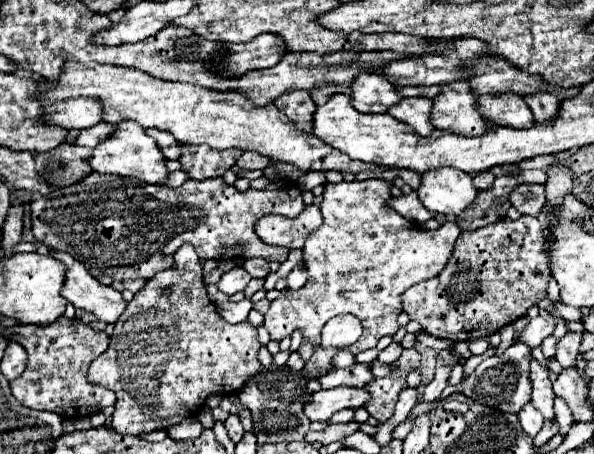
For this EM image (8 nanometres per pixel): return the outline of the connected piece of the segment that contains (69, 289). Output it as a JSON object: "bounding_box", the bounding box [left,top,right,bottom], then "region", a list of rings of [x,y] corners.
{"bounding_box":[51,251,125,323],"region":[[[51,251],[51,255],[65,265],[65,283],[61,295],[75,307],[97,315],[99,321],[117,323],[119,315],[125,309],[123,295],[113,287],[101,285],[95,281],[83,263],[73,259],[65,251]]]}

